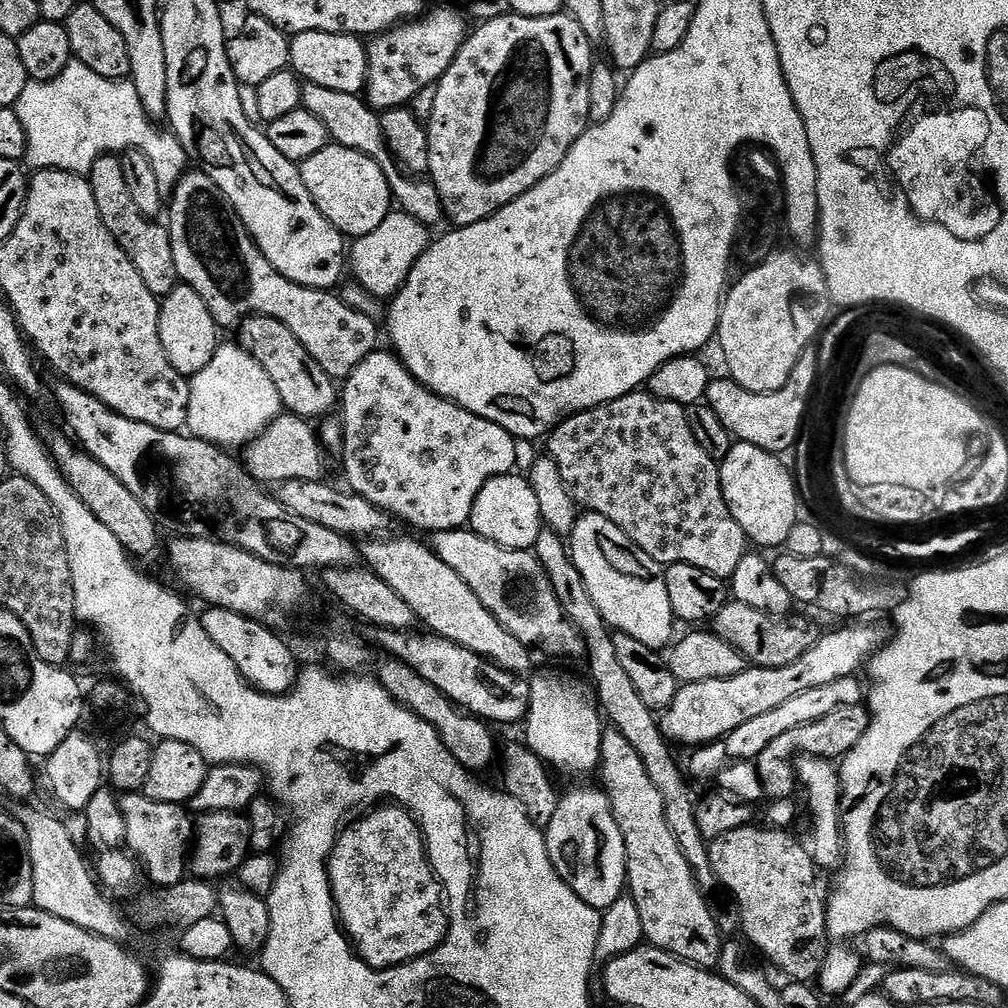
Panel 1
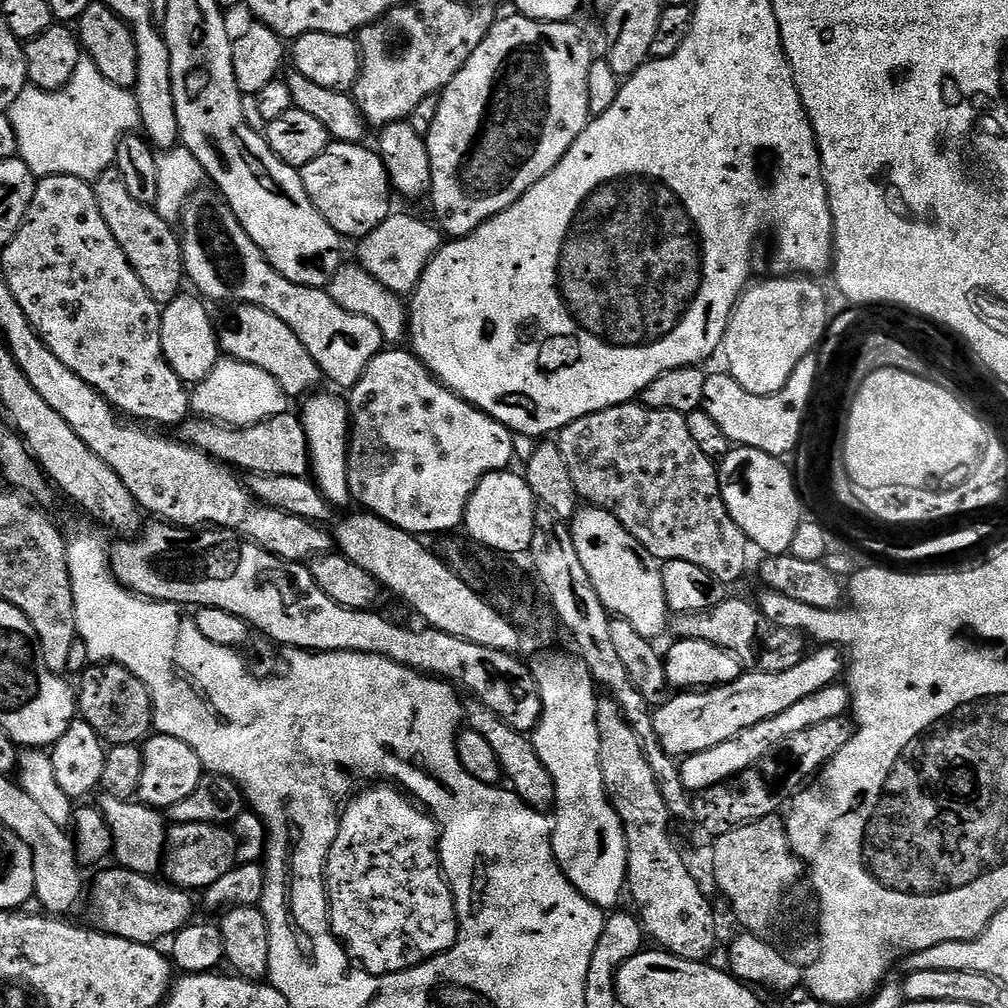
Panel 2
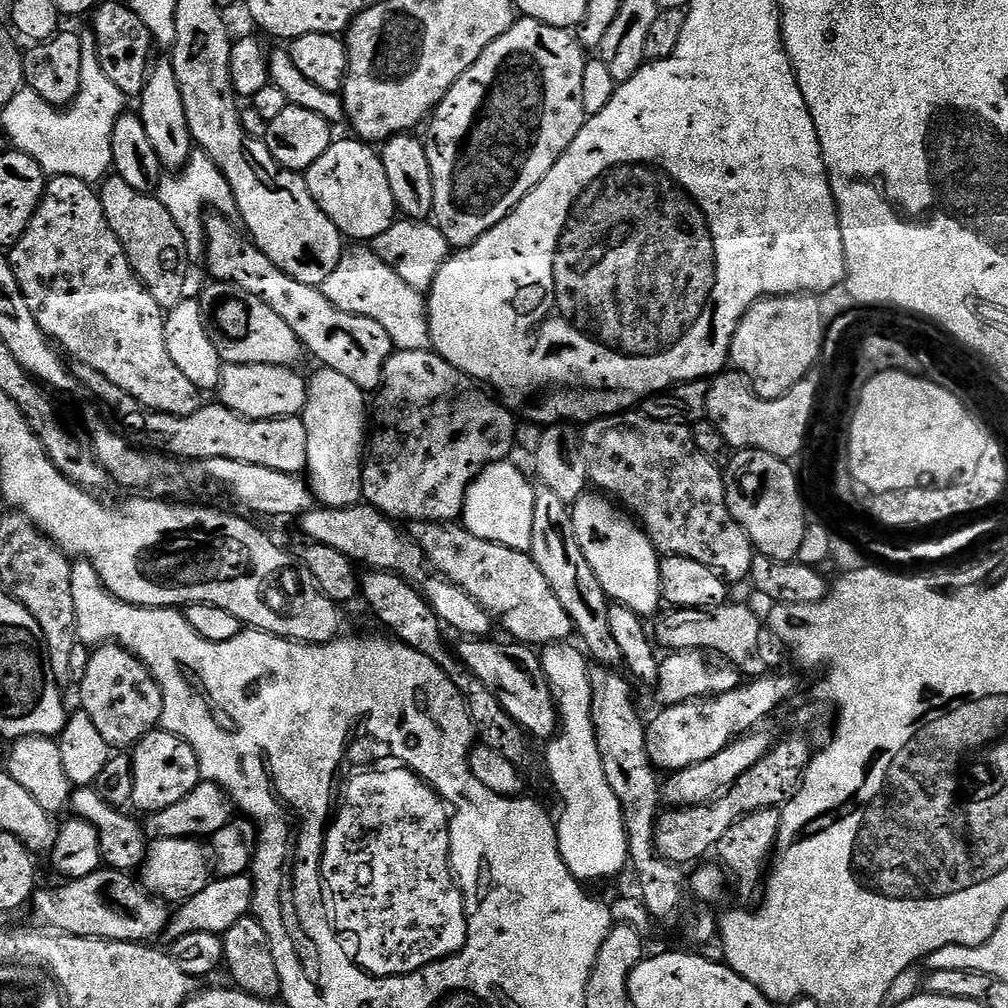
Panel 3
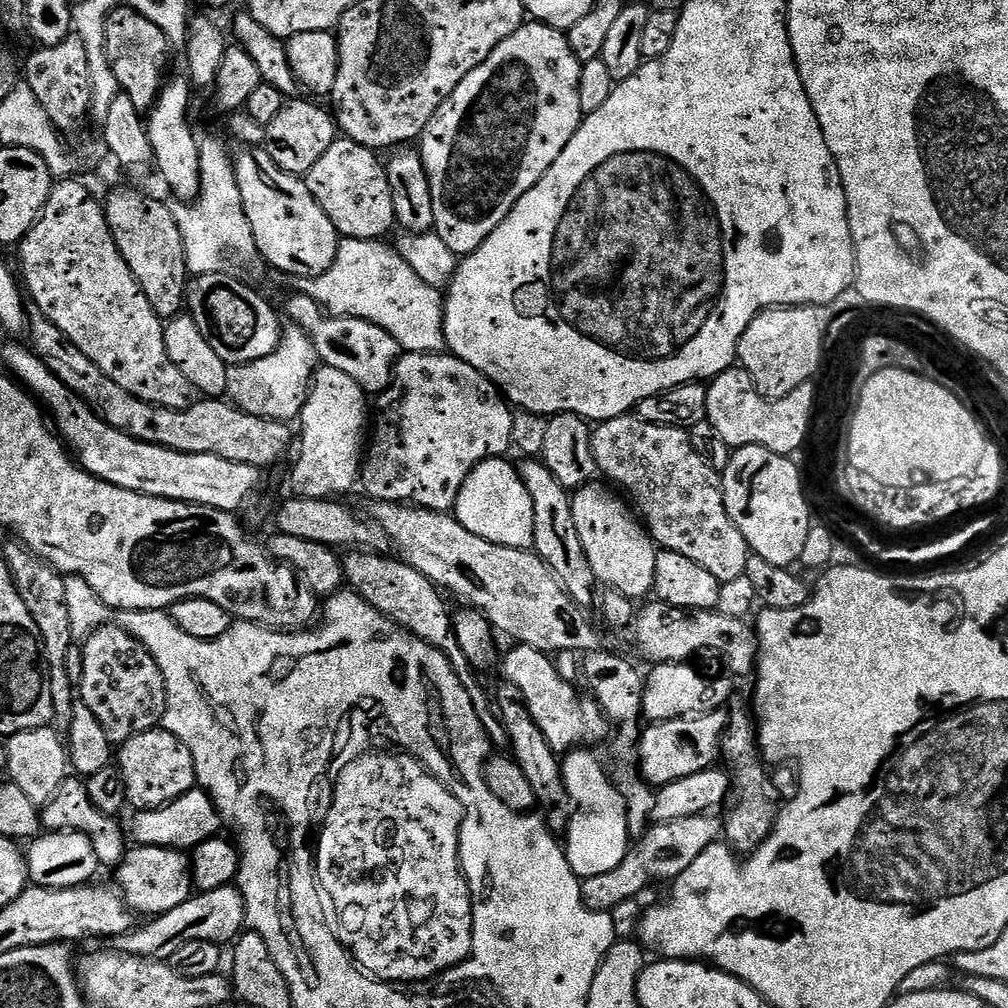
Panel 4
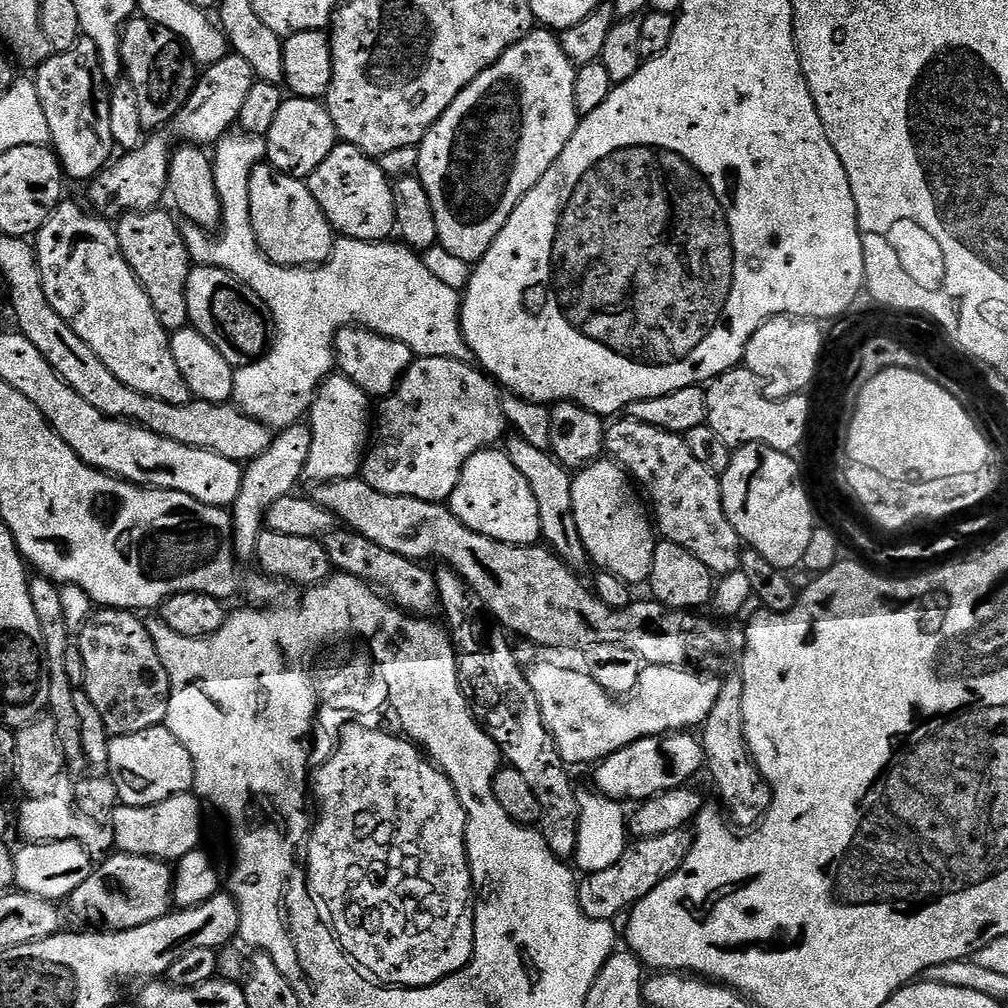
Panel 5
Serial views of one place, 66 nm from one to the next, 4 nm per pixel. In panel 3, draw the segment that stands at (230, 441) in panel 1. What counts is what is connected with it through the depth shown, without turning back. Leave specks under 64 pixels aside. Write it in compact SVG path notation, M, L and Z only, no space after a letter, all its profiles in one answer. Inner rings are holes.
M241 364L229 367L220 375L219 403L225 404L227 408L237 412L239 416L245 416L247 420L269 420L279 416L300 416L304 410L304 403L308 401L308 389L305 377L300 377L298 373L299 371L290 368L266 366L265 364Z

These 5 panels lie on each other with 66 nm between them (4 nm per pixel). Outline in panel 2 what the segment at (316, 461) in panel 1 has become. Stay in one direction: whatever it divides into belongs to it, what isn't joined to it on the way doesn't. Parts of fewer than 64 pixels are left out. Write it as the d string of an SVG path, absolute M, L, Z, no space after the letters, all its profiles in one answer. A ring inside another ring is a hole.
M286 411L280 416L269 416L261 424L251 424L248 428L234 428L214 420L189 418L179 425L178 436L183 443L202 450L207 456L241 473L248 472L257 476L308 476L310 461L304 422L299 415L292 415L291 411Z

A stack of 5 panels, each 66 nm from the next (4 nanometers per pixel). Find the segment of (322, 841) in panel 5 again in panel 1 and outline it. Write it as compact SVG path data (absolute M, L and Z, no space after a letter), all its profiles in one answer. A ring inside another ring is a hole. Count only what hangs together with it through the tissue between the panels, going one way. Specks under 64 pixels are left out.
M380 806L364 815L368 814L369 816L361 818L360 824L354 825L353 828L345 827L341 831L340 838L336 842L336 849L328 857L328 877L332 883L332 897L336 903L337 917L349 941L354 945L356 955L367 962L371 968L393 968L399 964L417 960L419 956L425 956L426 953L434 951L443 942L444 937L448 934L446 897L440 881L436 878L436 873L432 871L432 863L428 860L426 841L420 831L420 825L416 823L411 811L399 806Z

